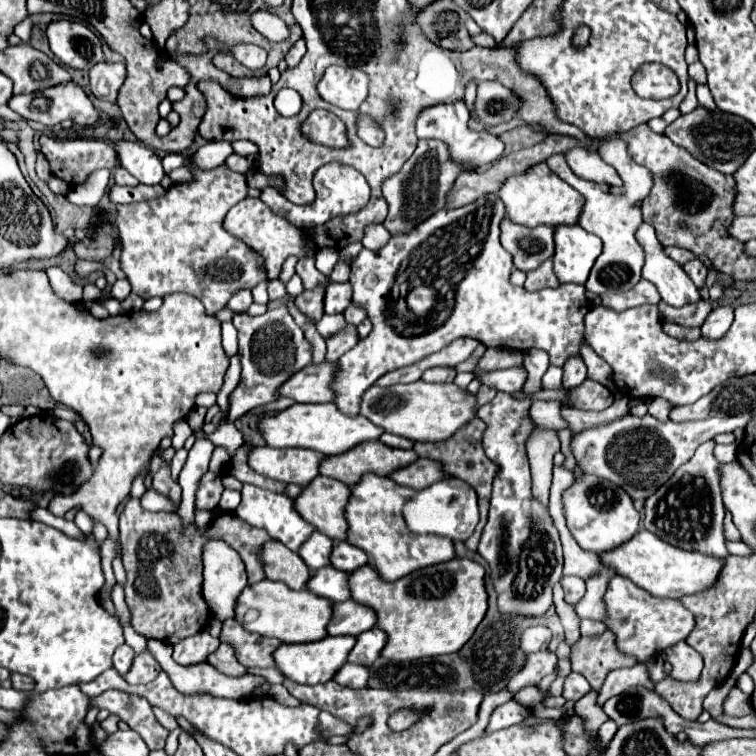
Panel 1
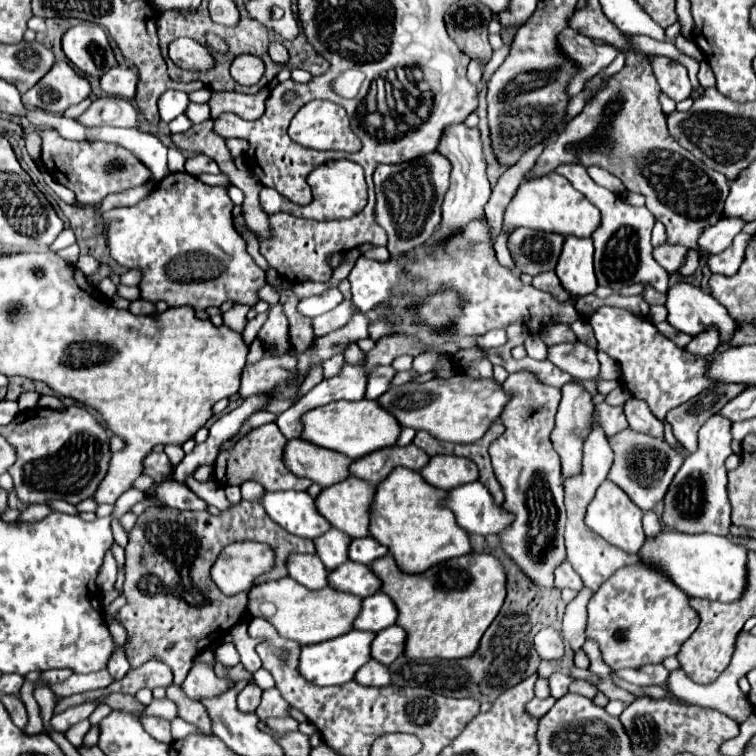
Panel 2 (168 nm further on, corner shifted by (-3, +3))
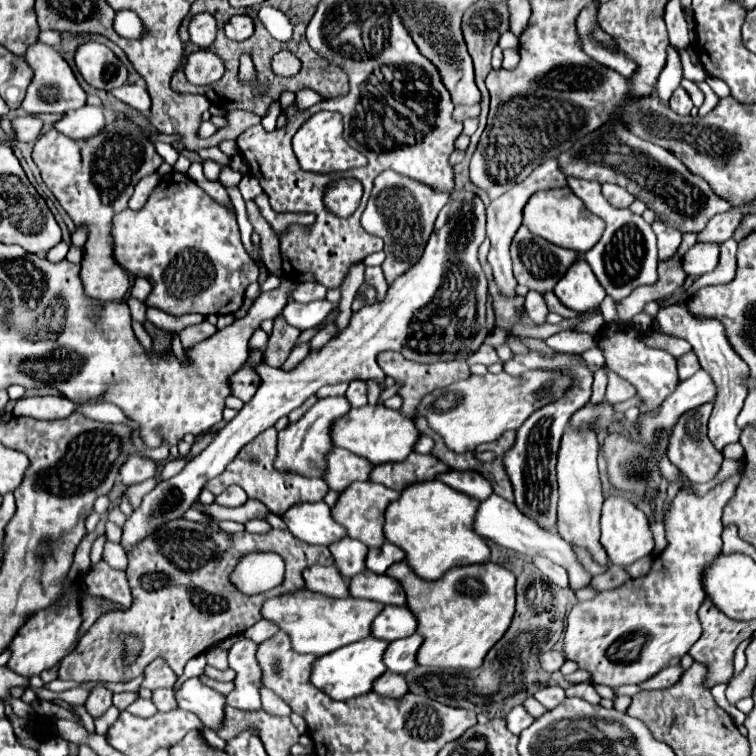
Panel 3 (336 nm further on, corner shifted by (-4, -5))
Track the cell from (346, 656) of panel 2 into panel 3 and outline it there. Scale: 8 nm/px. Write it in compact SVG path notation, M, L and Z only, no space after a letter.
M368 636L364 640L358 640L356 644L348 644L344 648L338 648L336 652L330 652L328 656L320 656L312 664L310 682L334 700L348 700L348 698L366 694L366 692L370 692L372 682L380 674L386 672L386 666L382 664L382 654L384 654L386 646L388 646L388 642L378 640L374 636Z

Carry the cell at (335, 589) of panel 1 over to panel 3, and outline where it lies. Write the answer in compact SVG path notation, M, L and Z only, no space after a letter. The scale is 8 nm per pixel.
M360 572L354 578L350 578L350 596L396 606L406 602L404 592L400 592L400 584L394 578L374 572Z

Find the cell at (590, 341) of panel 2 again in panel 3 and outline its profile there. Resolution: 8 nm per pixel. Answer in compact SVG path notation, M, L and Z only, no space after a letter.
M602 366L606 370L606 376L608 376L608 388L606 388L606 402L614 404L614 402L622 402L622 400L628 400L632 398L636 392L634 392L634 386L628 384L626 380L622 380L616 372L608 370L608 366Z

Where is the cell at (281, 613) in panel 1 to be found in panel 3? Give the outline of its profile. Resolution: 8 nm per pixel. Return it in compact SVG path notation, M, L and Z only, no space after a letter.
M300 590L300 592L288 592L284 596L266 600L262 606L262 618L268 622L274 622L282 632L286 632L296 652L324 656L340 646L346 646L370 636L370 624L380 614L382 608L384 604L376 604L372 600L360 600L352 596L330 598L324 594Z

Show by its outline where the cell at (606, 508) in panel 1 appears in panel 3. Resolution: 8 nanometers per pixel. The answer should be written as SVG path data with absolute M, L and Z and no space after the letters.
M608 496L604 500L602 506L602 536L600 542L608 554L610 564L618 564L618 566L628 566L644 556L648 556L654 548L654 540L652 540L652 532L648 528L648 518L642 510L638 510L628 498L624 496Z

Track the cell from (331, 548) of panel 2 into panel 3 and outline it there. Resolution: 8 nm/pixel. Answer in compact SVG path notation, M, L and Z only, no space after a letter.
M344 538L338 540L336 544L330 544L330 552L334 556L336 568L344 578L350 578L358 572L364 570L364 560L366 560L366 546L354 538Z

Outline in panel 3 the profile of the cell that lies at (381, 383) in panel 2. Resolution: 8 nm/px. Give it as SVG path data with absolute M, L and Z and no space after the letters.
M362 380L350 382L350 388L348 388L346 396L348 396L350 404L356 406L356 408L368 404L368 386L366 386L366 382L362 382Z

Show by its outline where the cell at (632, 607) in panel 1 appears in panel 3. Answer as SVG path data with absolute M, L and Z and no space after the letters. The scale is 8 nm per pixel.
M742 468L736 476L724 480L722 484L714 486L704 496L690 496L686 492L678 492L676 498L670 502L666 514L664 514L664 528L666 528L666 540L668 546L664 552L652 562L652 568L648 576L642 578L630 578L622 586L614 590L606 590L596 594L588 602L578 602L570 614L564 634L564 654L568 660L576 660L580 668L588 670L592 674L592 682L606 684L610 688L622 686L622 684L640 684L660 672L662 668L676 666L682 656L692 648L692 644L700 638L702 626L696 616L700 604L704 602L704 590L702 590L702 570L708 562L712 562L718 552L722 550L722 508L732 498L736 484L740 480Z

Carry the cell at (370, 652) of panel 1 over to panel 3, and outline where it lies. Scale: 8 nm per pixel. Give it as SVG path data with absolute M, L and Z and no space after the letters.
M412 634L406 638L400 638L396 642L390 642L384 652L384 664L388 670L396 674L406 674L416 666L416 652L422 644L420 634Z

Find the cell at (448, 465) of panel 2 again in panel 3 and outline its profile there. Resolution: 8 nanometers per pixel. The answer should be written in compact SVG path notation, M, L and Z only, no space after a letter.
M448 470L436 478L442 480L446 486L450 486L466 496L472 496L476 500L486 500L492 494L492 486L488 484L488 480L474 470L466 470L466 472Z

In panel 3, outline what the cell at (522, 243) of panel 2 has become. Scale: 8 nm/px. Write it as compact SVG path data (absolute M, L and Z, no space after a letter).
M520 226L516 232L512 246L512 262L514 262L514 278L518 284L528 286L530 290L536 290L540 294L552 290L556 282L564 276L564 272L570 268L570 264L578 258L578 252L568 252L564 248L556 248L556 244L548 244L548 240L540 240L538 236L532 236L526 226Z

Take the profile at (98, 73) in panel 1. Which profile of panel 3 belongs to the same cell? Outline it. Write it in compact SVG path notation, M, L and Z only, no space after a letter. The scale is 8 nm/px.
M124 84L120 88L114 88L110 94L116 96L118 100L122 100L124 104L136 108L142 114L148 114L148 110L150 110L150 96L146 92L146 86L140 86L140 84Z

